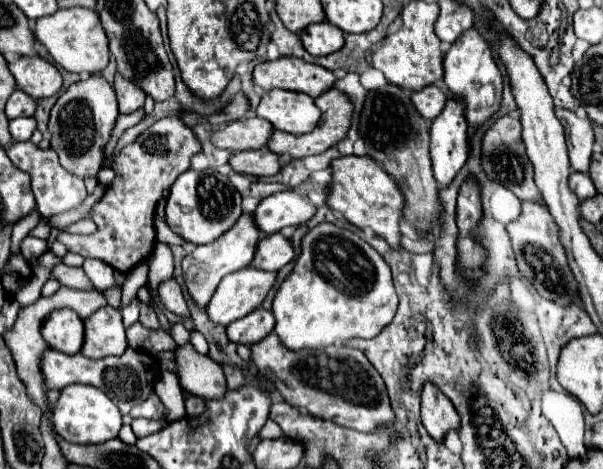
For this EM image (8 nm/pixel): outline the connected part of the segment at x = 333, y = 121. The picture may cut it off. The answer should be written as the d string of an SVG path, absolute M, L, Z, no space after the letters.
M332 88L332 90L328 90L328 92L324 92L322 96L316 98L316 106L320 108L322 118L320 118L318 126L312 132L302 134L302 136L294 136L294 134L286 134L286 132L274 130L274 134L272 134L270 142L268 142L270 150L278 152L278 154L290 154L294 158L302 158L302 156L310 156L310 154L320 154L320 152L332 148L334 144L338 144L346 136L346 132L350 130L350 124L352 124L354 106L352 106L350 98L344 92Z

